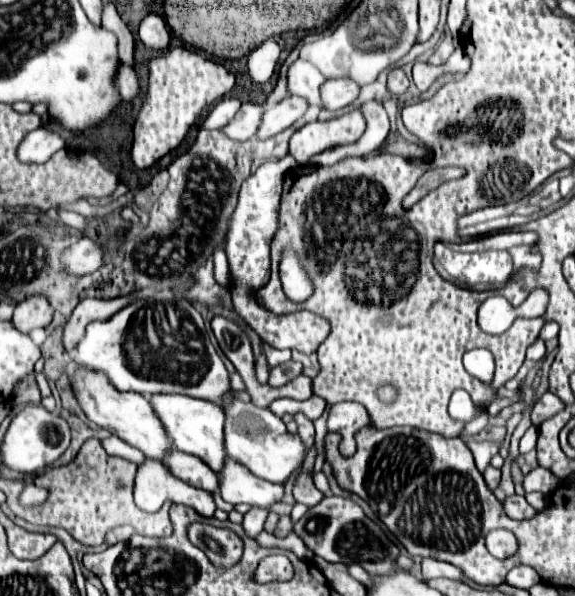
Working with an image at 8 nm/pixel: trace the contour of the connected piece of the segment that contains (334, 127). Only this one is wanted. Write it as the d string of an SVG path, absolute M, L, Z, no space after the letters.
M350 111L338 119L330 119L324 123L314 121L300 127L290 137L290 153L300 165L304 165L316 153L358 141L364 129L366 119L358 111Z

